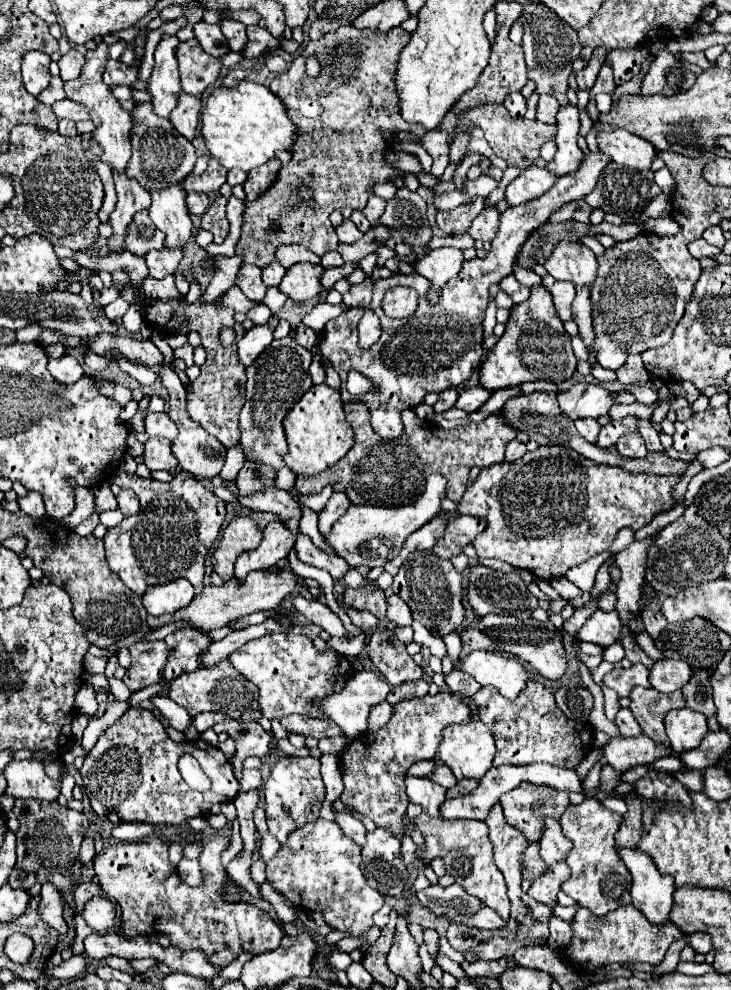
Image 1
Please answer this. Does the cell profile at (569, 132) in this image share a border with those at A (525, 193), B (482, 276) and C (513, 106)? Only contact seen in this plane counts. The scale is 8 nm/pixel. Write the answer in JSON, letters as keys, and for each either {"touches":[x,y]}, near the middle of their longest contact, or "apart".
{"A":{"touches":[552,171]},"B":{"touches":[573,171]},"C":"apart"}

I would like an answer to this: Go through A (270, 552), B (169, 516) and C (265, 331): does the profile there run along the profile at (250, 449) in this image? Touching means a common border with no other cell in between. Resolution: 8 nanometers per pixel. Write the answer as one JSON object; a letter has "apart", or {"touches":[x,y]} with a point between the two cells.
{"A":"apart","B":"apart","C":{"touches":[261,353]}}

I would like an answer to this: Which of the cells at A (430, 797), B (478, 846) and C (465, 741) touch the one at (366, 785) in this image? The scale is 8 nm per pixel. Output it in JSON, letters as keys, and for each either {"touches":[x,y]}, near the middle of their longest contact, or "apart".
{"A":{"touches":[405,791]},"B":{"touches":[402,824]},"C":{"touches":[444,728]}}

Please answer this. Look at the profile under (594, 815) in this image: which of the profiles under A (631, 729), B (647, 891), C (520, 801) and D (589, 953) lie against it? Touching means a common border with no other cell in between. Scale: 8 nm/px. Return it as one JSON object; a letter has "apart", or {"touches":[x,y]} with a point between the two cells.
{"A":"apart","B":{"touches":[627,870]},"C":{"touches":[563,811]},"D":{"touches":[604,914]}}

